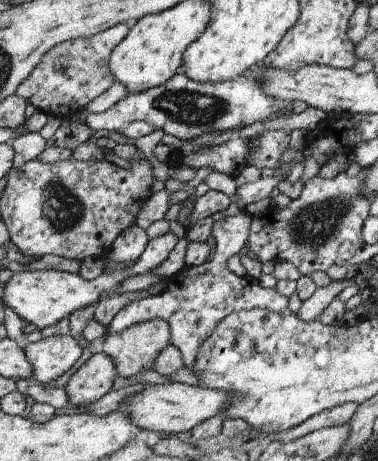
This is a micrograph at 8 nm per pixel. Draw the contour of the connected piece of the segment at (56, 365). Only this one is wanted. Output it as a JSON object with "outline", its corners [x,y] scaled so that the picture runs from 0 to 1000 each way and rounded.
{"outline":[[[138,727],[95,744],[77,744],[63,764],[87,794],[90,831],[122,833],[159,820],[201,790],[220,746],[183,727]]]}

